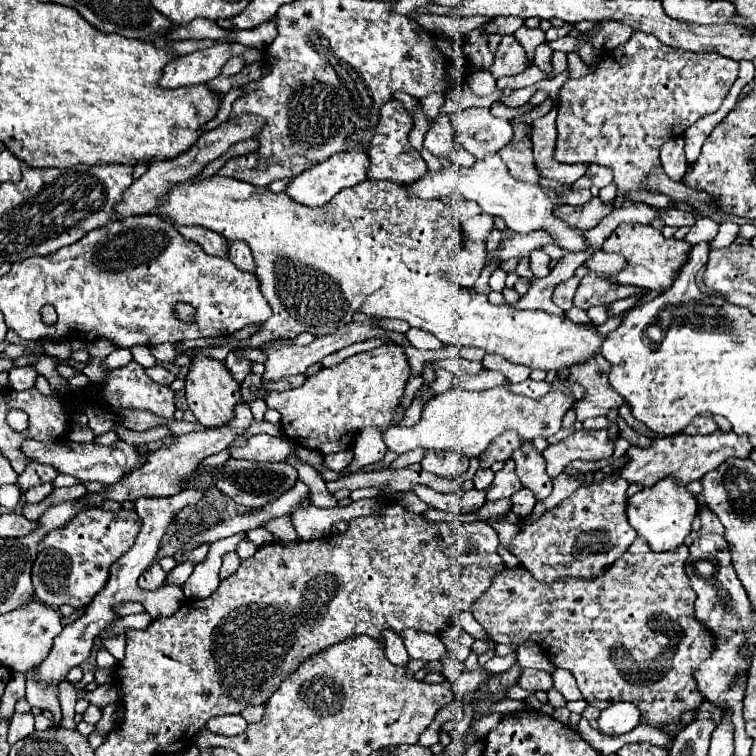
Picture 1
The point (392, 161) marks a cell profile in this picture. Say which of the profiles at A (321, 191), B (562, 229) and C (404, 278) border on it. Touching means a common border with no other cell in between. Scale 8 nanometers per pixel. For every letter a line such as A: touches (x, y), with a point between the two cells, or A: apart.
A: touches (369, 163)
B: touches (417, 179)
C: touches (385, 179)

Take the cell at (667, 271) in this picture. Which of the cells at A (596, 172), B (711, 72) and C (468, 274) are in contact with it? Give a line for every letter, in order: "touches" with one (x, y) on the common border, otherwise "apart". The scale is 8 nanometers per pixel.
A: apart
B: touches (619, 225)
C: apart

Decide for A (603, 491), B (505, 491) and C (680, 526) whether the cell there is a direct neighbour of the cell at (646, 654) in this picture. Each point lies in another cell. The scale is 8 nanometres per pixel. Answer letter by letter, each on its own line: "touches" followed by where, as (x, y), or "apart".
A: touches (576, 577)
B: apart
C: touches (656, 550)

